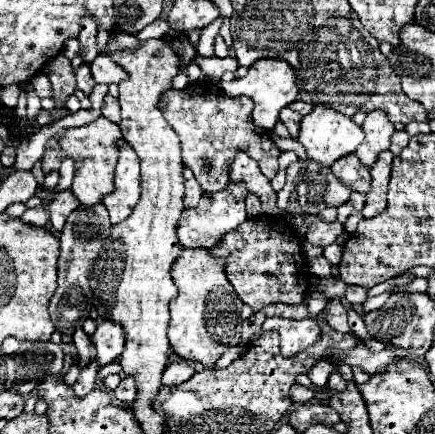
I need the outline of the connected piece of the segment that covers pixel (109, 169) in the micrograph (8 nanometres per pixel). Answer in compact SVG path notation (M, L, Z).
M99 116L95 122L79 126L79 128L69 128L61 136L61 150L63 156L69 156L73 160L81 160L81 166L75 170L75 180L73 180L73 194L83 206L93 206L99 204L105 194L113 190L113 172L119 156L119 146L117 140L121 140L121 128L113 122L109 122L105 116Z

